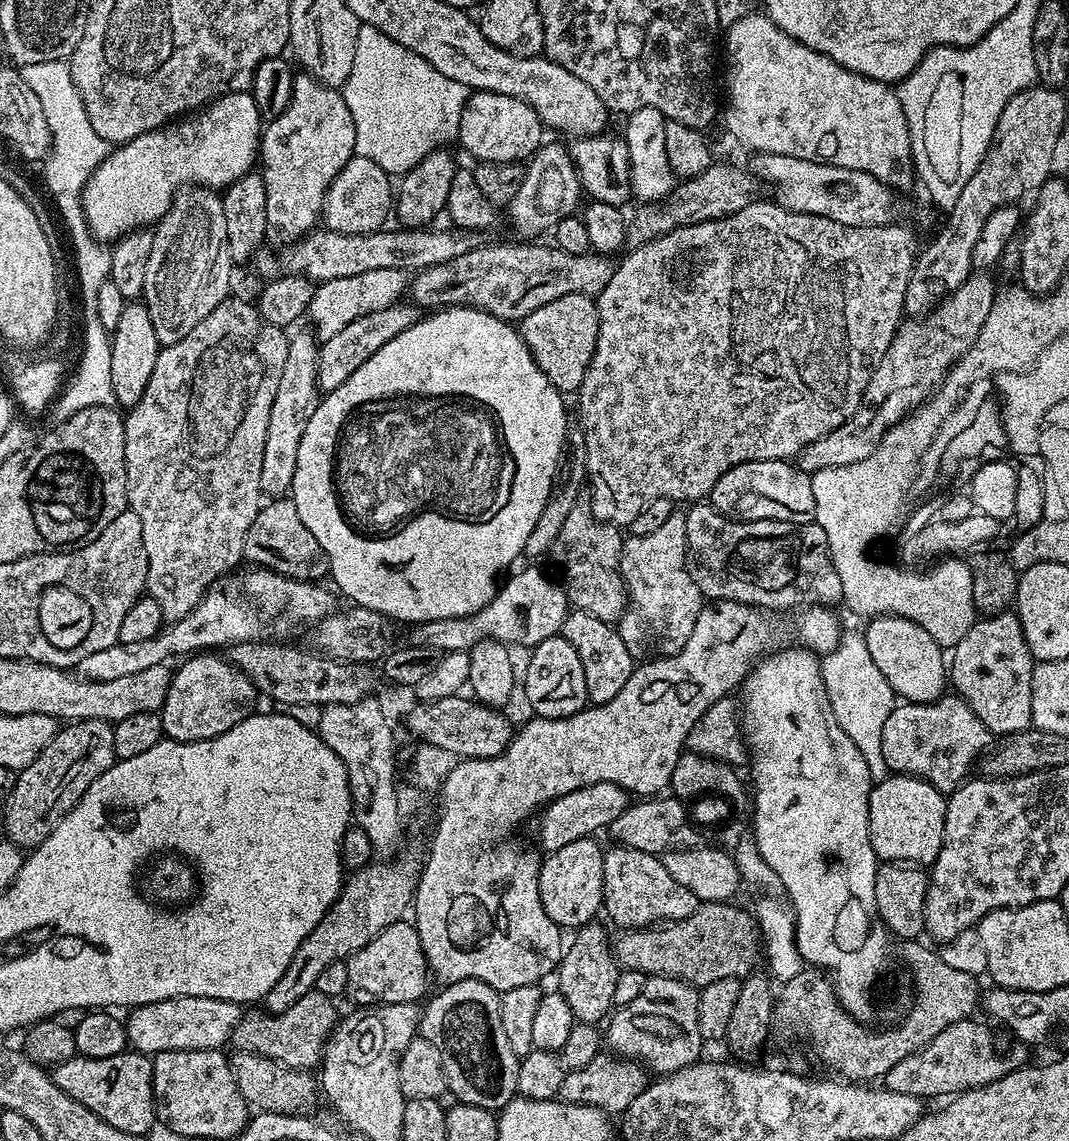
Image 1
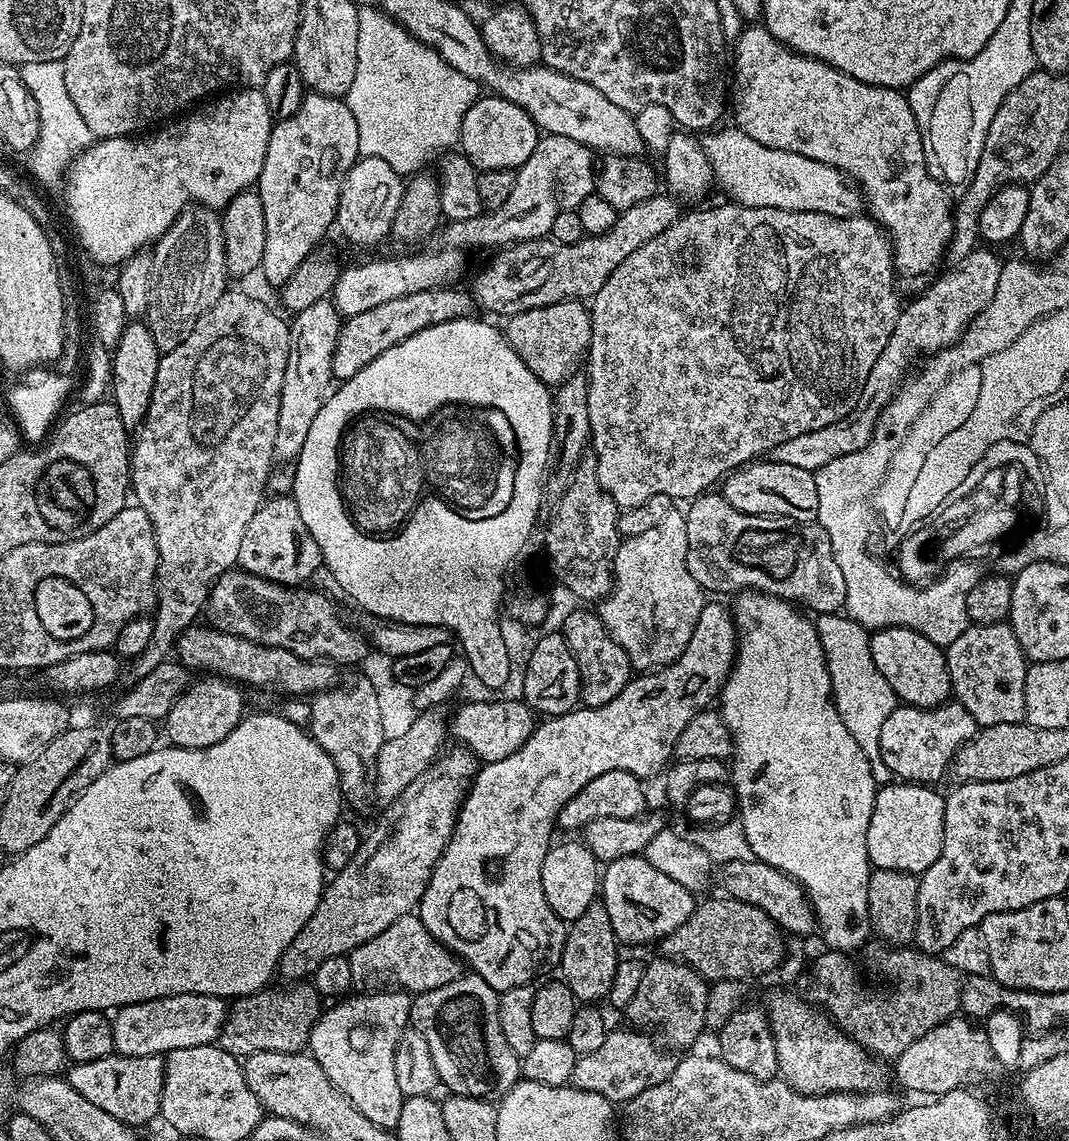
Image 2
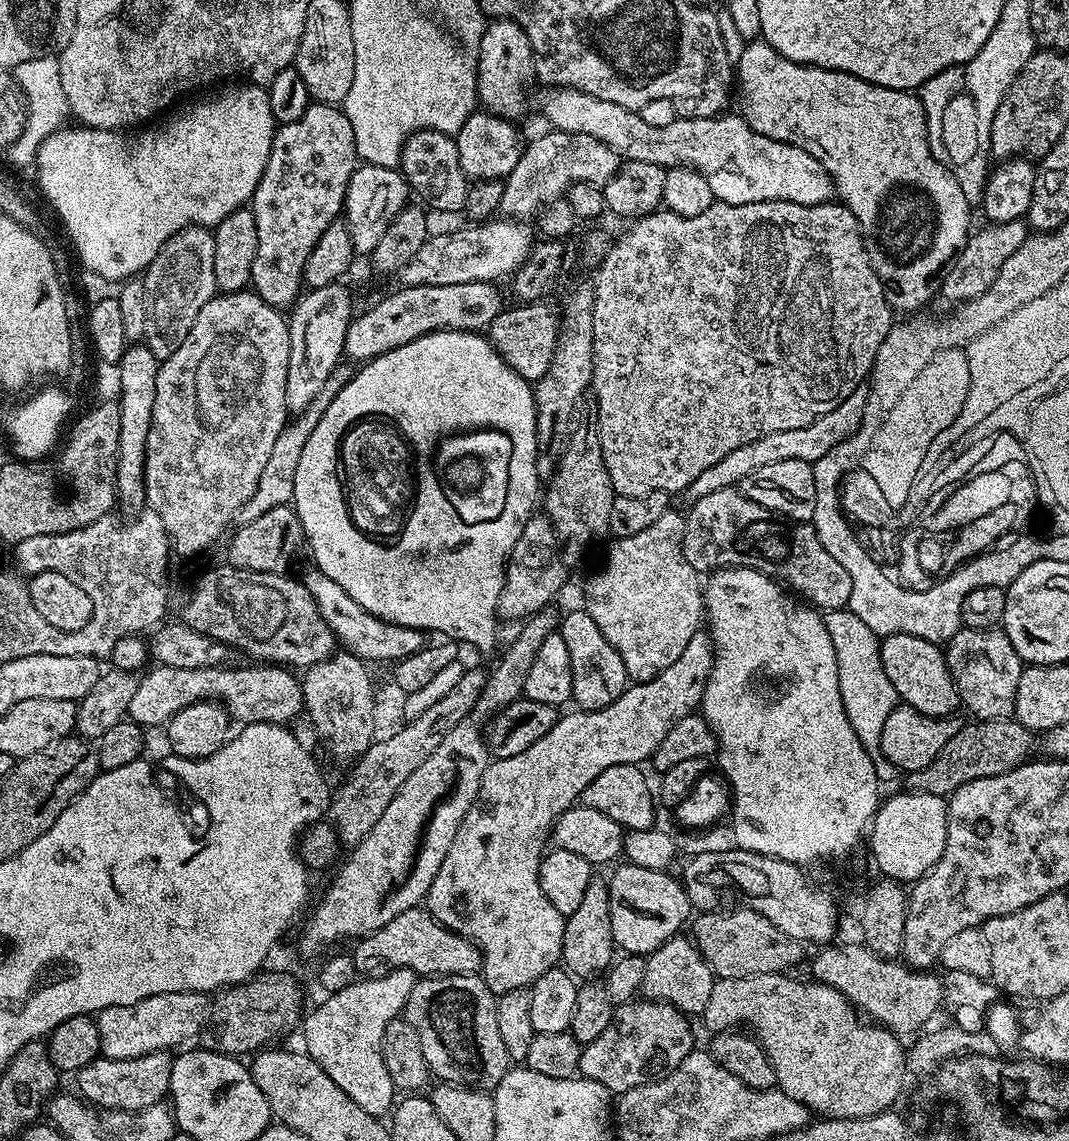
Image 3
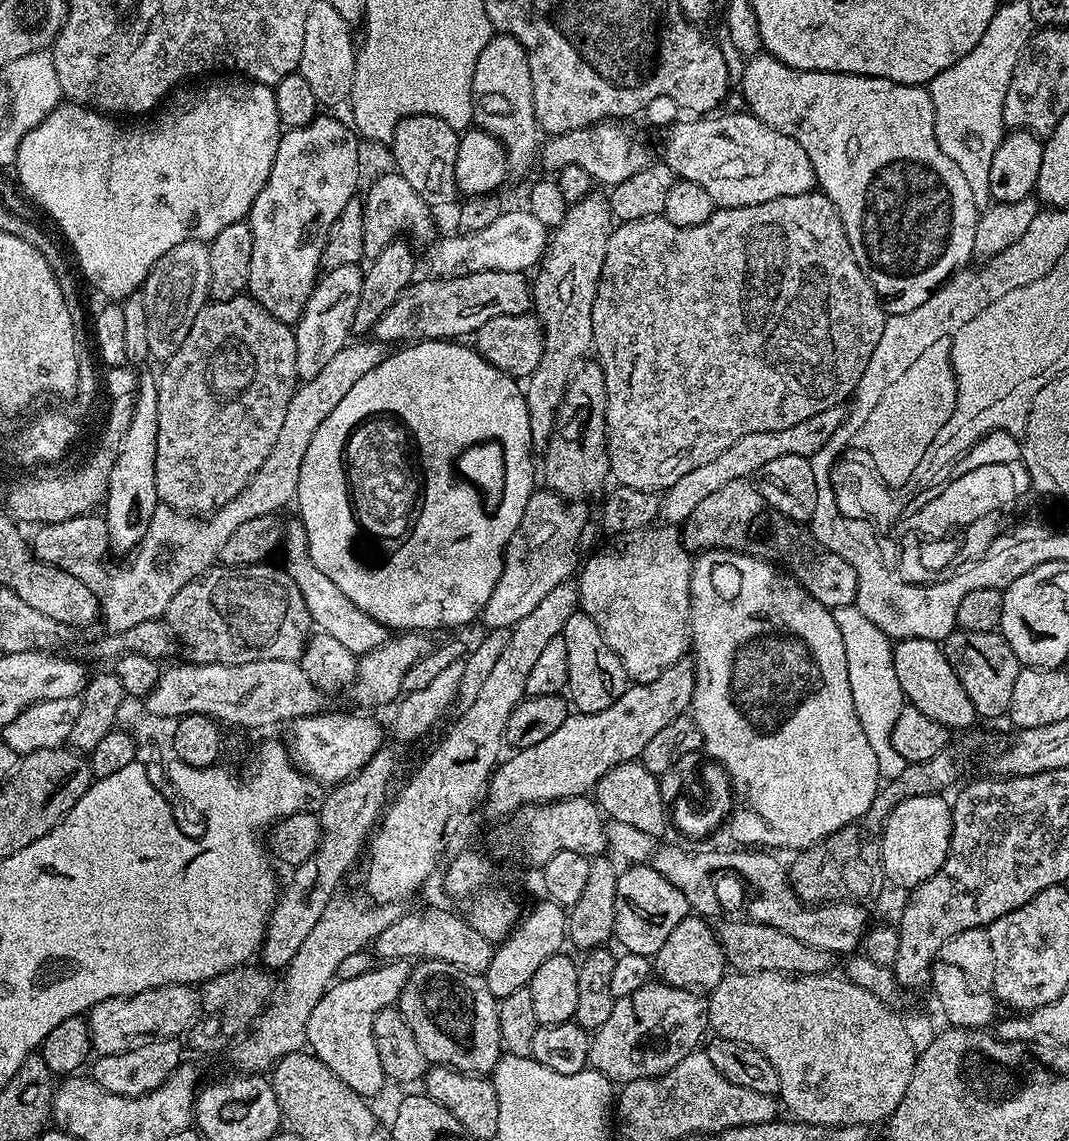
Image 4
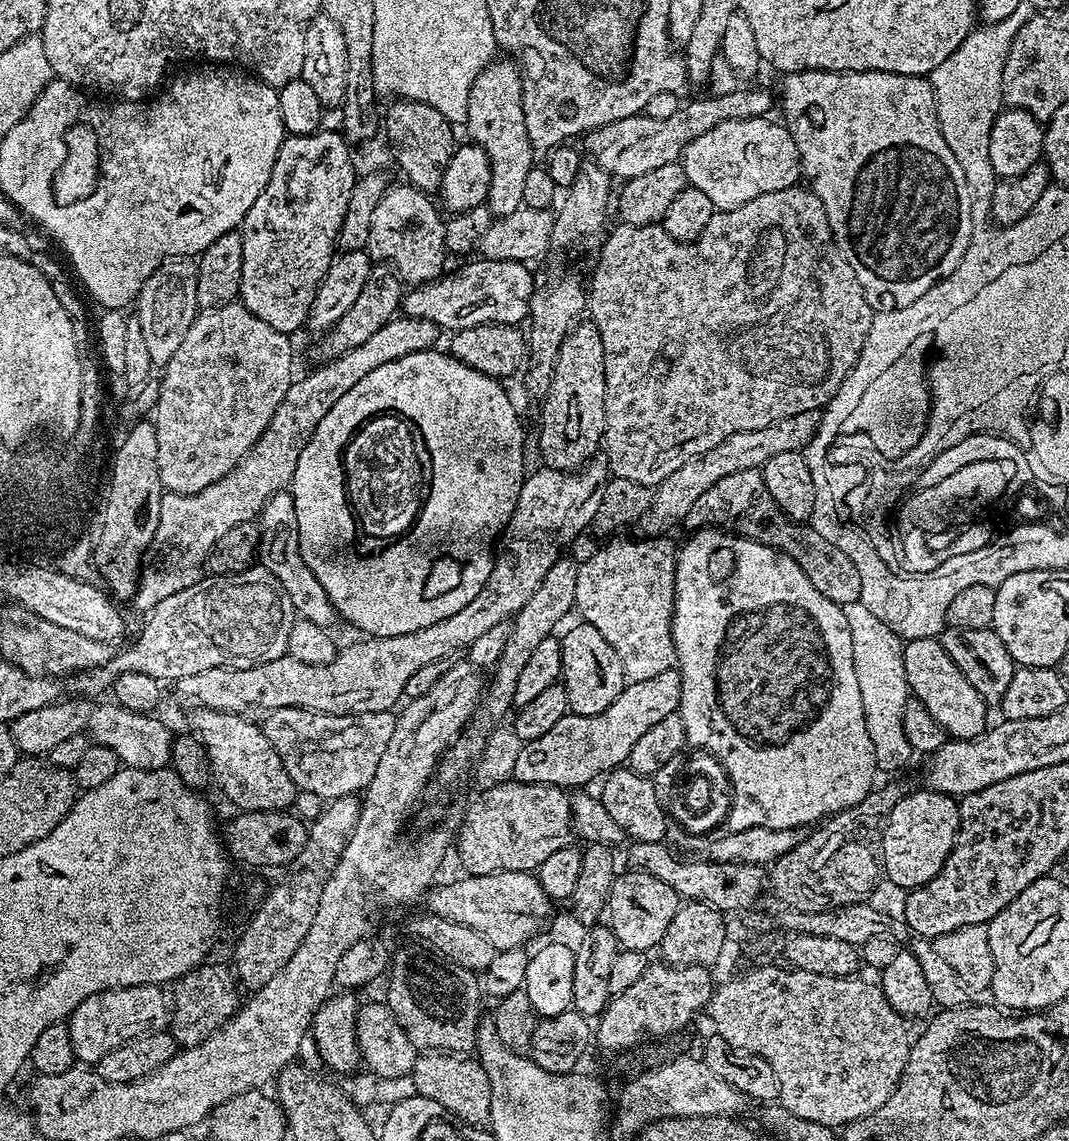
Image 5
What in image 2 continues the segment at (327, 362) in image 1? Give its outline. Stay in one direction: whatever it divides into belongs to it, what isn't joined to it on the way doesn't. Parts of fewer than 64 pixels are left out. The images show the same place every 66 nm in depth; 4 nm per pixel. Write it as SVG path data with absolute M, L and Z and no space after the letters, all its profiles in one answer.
M456 286L422 290L418 294L406 294L406 298L382 302L382 306L373 306L363 314L347 317L340 325L340 333L334 346L333 377L340 382L346 381L358 374L362 366L370 366L370 362L374 362L378 354L390 350L390 346L398 346L398 342L406 342L406 338L418 334L418 330L456 320L459 316L472 316L474 301L467 291L459 292L460 290Z

